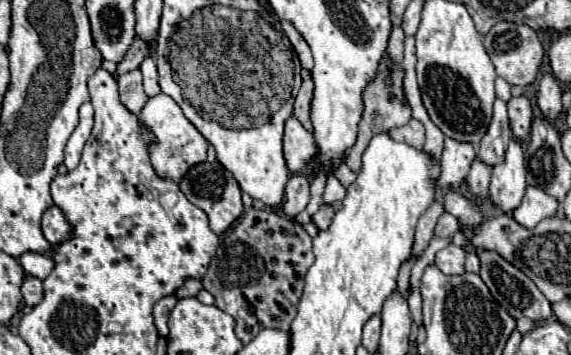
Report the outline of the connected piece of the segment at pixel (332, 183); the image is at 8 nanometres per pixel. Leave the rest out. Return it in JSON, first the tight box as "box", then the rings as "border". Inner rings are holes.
{"box":[322,177,346,205],"border":[[[328,177],[326,189],[324,189],[324,195],[322,195],[322,203],[324,205],[332,205],[334,201],[342,199],[344,195],[346,195],[346,189],[340,185],[340,181],[336,177]]]}

